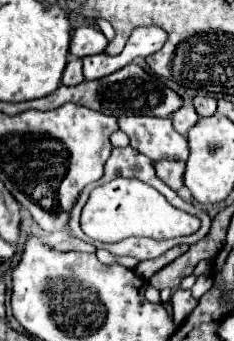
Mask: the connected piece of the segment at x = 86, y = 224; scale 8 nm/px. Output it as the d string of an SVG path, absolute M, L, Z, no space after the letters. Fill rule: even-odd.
M115 178L103 186L97 186L83 212L81 212L81 230L99 242L121 242L133 234L141 234L155 240L189 236L199 230L199 218L191 216L175 206L171 206L155 188L143 184L141 180Z

